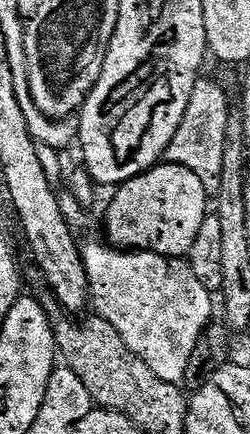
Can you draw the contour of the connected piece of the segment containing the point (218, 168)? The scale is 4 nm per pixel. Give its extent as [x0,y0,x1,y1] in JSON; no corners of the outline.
[164,75,231,213]

